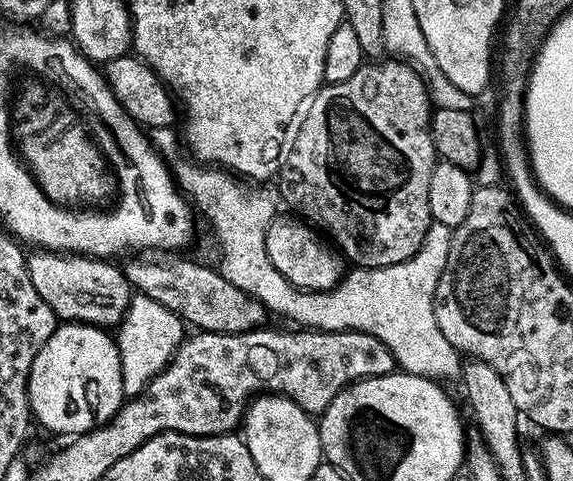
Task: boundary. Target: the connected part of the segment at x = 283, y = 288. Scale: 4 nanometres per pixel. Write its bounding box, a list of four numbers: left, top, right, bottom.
[171,158,462,380]

